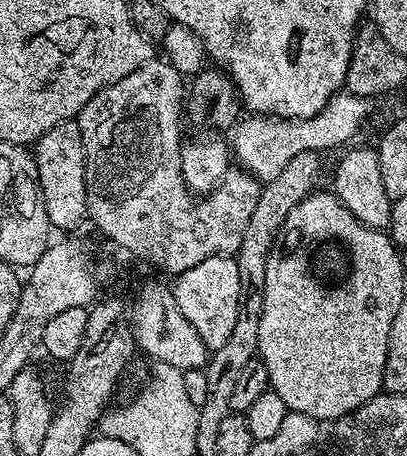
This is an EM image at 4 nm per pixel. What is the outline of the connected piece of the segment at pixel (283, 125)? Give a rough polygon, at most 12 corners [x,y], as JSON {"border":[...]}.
{"border":[[340,91],[317,115],[251,115],[233,157],[259,183],[301,152],[349,140],[372,102]]}

